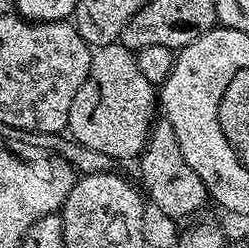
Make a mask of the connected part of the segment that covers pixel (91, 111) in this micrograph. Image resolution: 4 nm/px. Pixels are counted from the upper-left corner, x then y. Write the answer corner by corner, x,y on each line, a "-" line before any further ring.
121,43
97,46
90,54
88,79
84,79
80,91
76,91
72,111
68,111
66,129
69,136
84,147
92,147
92,151
100,151
100,155
108,155
115,163
141,158
142,148
150,138
150,127
156,120
156,87
144,79
135,54
135,50

